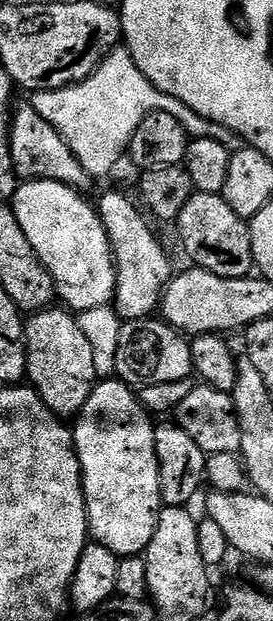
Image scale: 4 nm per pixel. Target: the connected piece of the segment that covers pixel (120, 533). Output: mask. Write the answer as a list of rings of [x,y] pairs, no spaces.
[[[100,380],[74,422],[91,537],[121,556],[140,556],[147,551],[162,509],[154,448],[156,426],[151,421],[133,387],[119,380]]]

